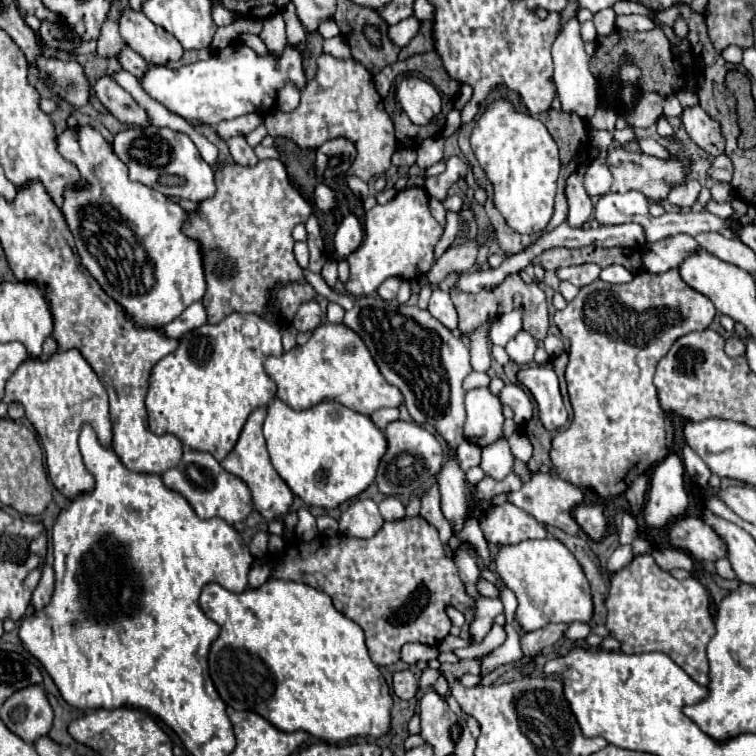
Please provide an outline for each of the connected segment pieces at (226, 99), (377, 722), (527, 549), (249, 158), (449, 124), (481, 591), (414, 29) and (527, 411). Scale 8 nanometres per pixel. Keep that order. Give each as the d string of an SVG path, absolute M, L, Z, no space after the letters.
M236 41L220 51L216 51L206 61L196 61L180 69L170 67L150 67L150 71L140 79L144 91L162 103L170 113L184 119L196 119L204 125L218 125L224 119L234 119L246 113L266 115L276 111L276 99L286 83L296 85L298 91L306 87L306 75L302 69L300 53L286 45L282 55L268 53L264 57L256 55L254 49Z
M268 579L262 587L248 587L242 593L208 583L200 593L200 609L220 625L220 635L210 647L208 667L218 695L232 709L254 711L280 731L302 729L328 743L346 741L348 737L380 737L390 729L392 697L386 683L382 695L384 679L368 657L364 631L358 623L342 615L326 593L306 583L282 579Z
M554 537L526 541L502 547L494 559L496 571L506 587L516 595L516 621L524 631L536 631L548 623L590 623L594 615L590 583L570 553L570 549Z
M242 135L226 139L226 145L230 147L230 153L232 153L232 157L234 157L236 163L250 165L250 167L254 167L258 163L258 157L256 157L254 149L248 145L248 141Z
M452 109L446 117L446 127L444 127L444 133L442 137L450 137L452 133L458 131L458 127L462 125L462 119L460 119L460 109Z
M482 577L476 581L476 589L478 589L478 595L480 595L480 597L498 597L498 595L500 595L498 587L496 587L494 583L488 583L488 581L482 579Z
M410 17L410 19L404 19L402 23L396 23L394 27L390 27L390 37L396 45L400 47L406 47L420 31L420 21L416 17Z
M506 383L504 389L500 391L500 399L504 405L510 405L514 409L514 415L516 415L516 423L524 423L532 417L534 413L534 405L532 405L532 399L528 397L528 393L520 387L520 385L514 385L514 383Z

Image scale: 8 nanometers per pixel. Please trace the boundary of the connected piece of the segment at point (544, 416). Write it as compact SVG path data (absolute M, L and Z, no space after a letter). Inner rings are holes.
M530 365L518 371L518 381L532 393L538 403L540 419L548 431L556 431L568 421L568 411L564 407L558 377L552 367Z

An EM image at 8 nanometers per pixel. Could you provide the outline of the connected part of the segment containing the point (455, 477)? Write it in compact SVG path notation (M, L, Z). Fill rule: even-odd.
M456 455L448 457L446 465L438 473L438 483L442 495L442 513L454 525L454 533L458 533L470 511L470 495L466 491L465 473L460 471Z

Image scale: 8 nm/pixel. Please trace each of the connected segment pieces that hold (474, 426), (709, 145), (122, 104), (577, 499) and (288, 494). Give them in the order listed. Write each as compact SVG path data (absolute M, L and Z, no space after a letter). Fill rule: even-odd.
M488 387L468 391L464 437L478 447L486 447L504 437L502 427L504 415L498 395L492 395Z
M696 105L696 107L684 109L682 121L684 121L684 127L686 127L690 139L696 145L700 145L706 153L710 153L714 157L724 153L724 137L722 137L720 123L714 121L702 107Z
M102 77L94 83L96 97L100 103L120 121L126 125L138 125L148 127L152 125L146 109L142 109L128 91L124 91L118 83L114 83L110 77Z
M550 473L532 475L532 479L526 481L520 491L508 495L508 501L514 503L516 507L524 509L526 513L530 513L534 519L538 519L544 525L558 527L558 529L562 529L562 531L566 531L570 535L580 533L580 525L576 523L572 513L584 501L584 495L582 495L582 491L578 487L574 487L572 483L568 483L568 481L564 481L564 479L556 477L556 475L550 475Z
M264 407L256 409L248 417L248 421L246 421L242 433L240 433L240 439L238 439L236 447L226 455L226 459L220 465L228 473L240 477L248 485L248 489L252 493L254 509L264 519L272 521L272 519L280 519L280 517L284 517L288 513L288 509L290 509L290 505L294 501L294 493L290 491L290 487L286 485L286 481L276 473L276 469L270 463L270 455L268 455L268 449L266 449L266 439L262 435L262 423L264 423L264 419L266 419L266 409Z

